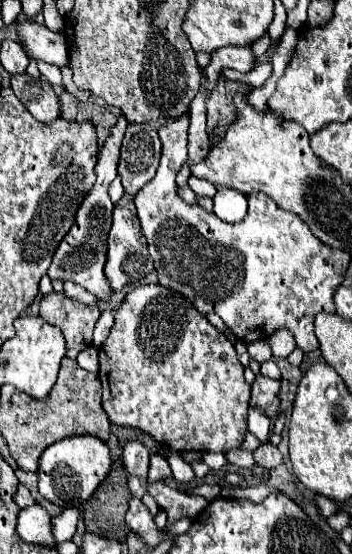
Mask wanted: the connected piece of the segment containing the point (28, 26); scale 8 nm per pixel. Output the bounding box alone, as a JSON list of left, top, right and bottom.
[17,21,69,69]

